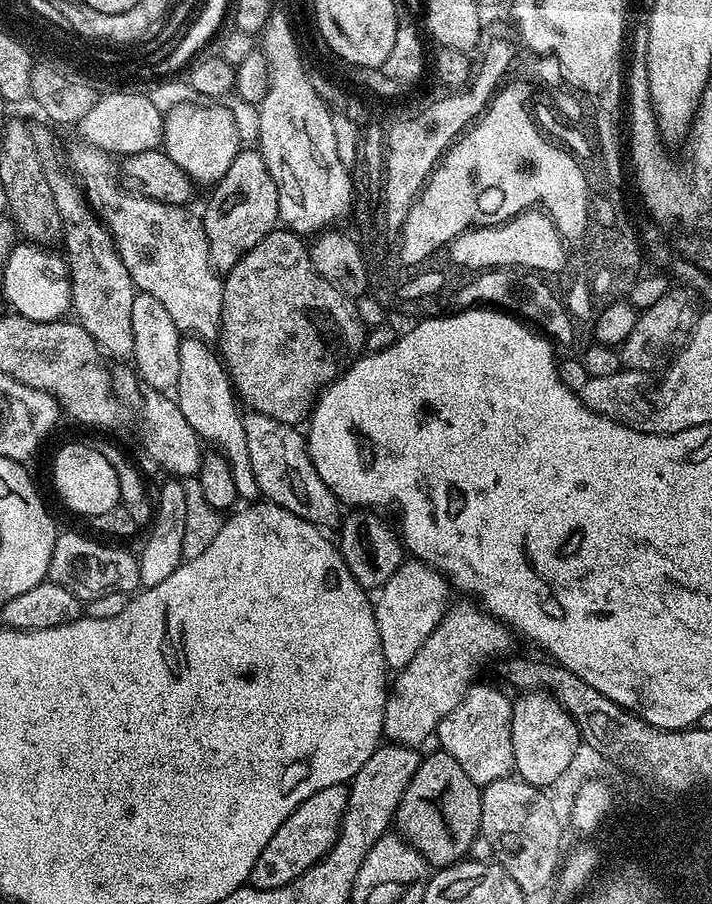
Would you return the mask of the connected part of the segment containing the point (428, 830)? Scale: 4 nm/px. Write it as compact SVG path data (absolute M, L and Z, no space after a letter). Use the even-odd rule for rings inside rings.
M435 751L421 759L410 786L406 786L406 794L396 810L394 820L398 828L400 824L399 831L408 843L420 851L429 865L442 869L465 859L471 853L468 851L472 843L481 835L482 788L446 751Z

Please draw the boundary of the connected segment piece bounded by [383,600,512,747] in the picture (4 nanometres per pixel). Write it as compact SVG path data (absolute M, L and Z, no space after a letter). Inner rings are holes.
M470 600L453 603L417 655L393 679L384 707L383 730L387 741L420 746L437 731L438 724L463 701L475 681L479 666L512 644L511 631Z

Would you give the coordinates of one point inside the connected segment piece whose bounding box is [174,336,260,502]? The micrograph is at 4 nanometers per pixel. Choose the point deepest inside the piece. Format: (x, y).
(206, 397)

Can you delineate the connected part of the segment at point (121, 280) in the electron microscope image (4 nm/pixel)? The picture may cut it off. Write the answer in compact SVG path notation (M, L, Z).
M56 162L47 163L42 171L62 221L62 241L69 248L73 313L76 312L79 324L107 355L129 361L134 355L133 298L136 291L133 273L117 254L112 236L92 211L71 173Z

